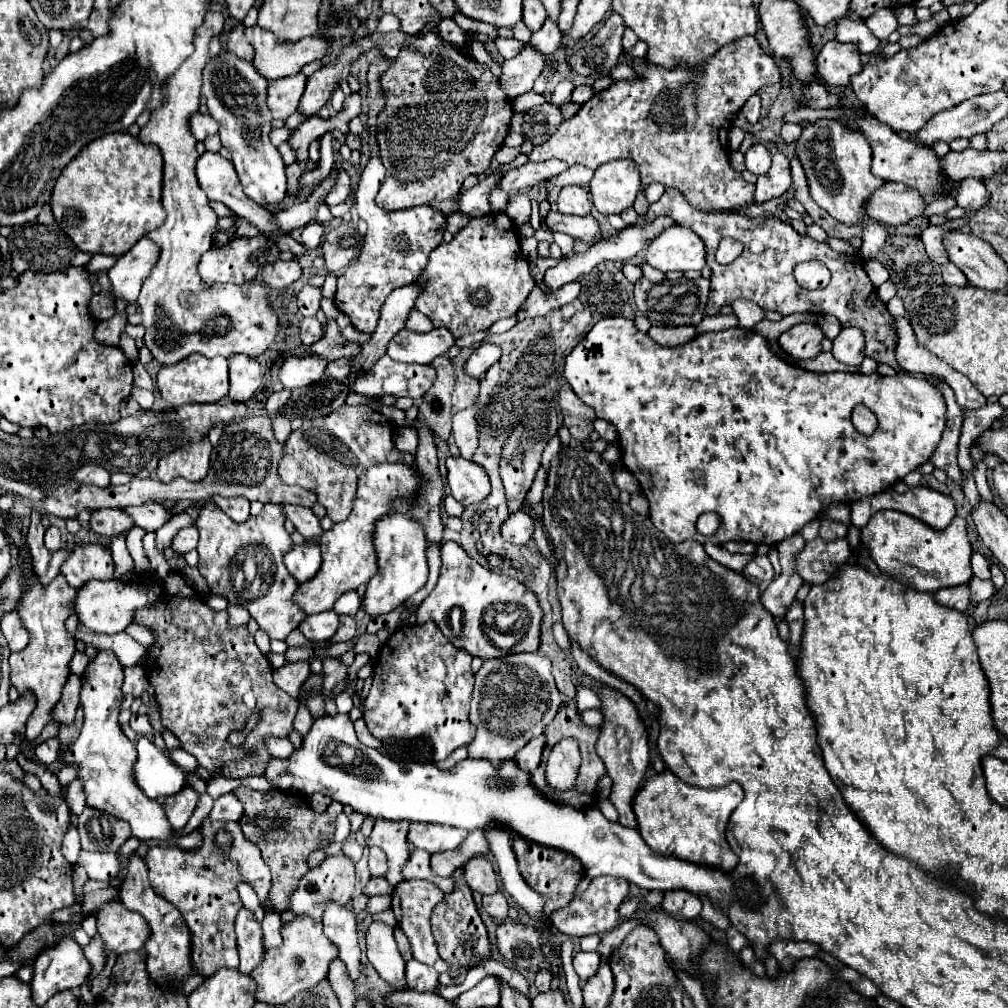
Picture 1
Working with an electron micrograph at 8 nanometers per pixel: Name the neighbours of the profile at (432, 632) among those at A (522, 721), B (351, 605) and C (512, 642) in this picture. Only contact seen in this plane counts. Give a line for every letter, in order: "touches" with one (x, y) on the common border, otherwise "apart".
A: touches (469, 711)
B: apart
C: touches (447, 637)

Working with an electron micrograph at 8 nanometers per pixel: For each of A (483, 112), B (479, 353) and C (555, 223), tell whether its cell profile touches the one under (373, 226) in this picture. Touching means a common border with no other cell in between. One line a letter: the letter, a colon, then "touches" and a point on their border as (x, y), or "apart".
A: touches (379, 151)
B: apart
C: apart

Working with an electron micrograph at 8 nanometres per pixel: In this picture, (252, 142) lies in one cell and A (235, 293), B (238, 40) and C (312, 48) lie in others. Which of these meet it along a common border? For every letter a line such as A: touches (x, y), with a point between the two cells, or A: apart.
A: touches (201, 76)
B: touches (237, 55)
C: touches (259, 73)

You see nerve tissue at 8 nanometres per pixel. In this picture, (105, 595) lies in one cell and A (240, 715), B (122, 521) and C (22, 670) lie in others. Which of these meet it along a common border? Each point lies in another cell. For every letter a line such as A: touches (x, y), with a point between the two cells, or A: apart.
A: touches (146, 600)
B: apart
C: touches (71, 600)

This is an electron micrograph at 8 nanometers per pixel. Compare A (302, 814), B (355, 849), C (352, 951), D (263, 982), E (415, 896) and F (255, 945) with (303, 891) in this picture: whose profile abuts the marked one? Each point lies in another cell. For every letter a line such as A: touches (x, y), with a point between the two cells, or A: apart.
A: touches (289, 900)
B: touches (348, 856)
C: touches (332, 901)
D: touches (309, 916)
E: apart
F: apart

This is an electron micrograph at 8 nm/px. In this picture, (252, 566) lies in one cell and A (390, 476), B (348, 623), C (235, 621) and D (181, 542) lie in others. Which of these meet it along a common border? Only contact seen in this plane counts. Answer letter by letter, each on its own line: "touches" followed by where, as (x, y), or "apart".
A: touches (297, 603)
B: apart
C: touches (242, 607)
D: touches (198, 536)

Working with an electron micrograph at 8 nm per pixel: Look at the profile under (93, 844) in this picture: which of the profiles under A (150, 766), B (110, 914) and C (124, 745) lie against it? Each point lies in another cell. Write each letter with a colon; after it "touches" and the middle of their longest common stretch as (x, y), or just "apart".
A: apart
B: apart
C: touches (113, 816)

